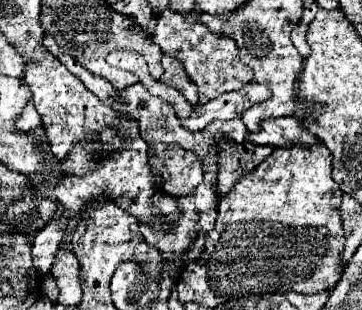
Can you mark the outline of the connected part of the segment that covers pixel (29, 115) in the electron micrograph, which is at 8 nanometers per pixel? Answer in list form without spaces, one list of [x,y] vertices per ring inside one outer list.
[[[28,102],[28,106],[24,108],[22,116],[18,118],[18,130],[22,132],[28,132],[28,130],[34,130],[40,126],[40,118],[38,118],[38,112],[34,110],[34,104]]]

